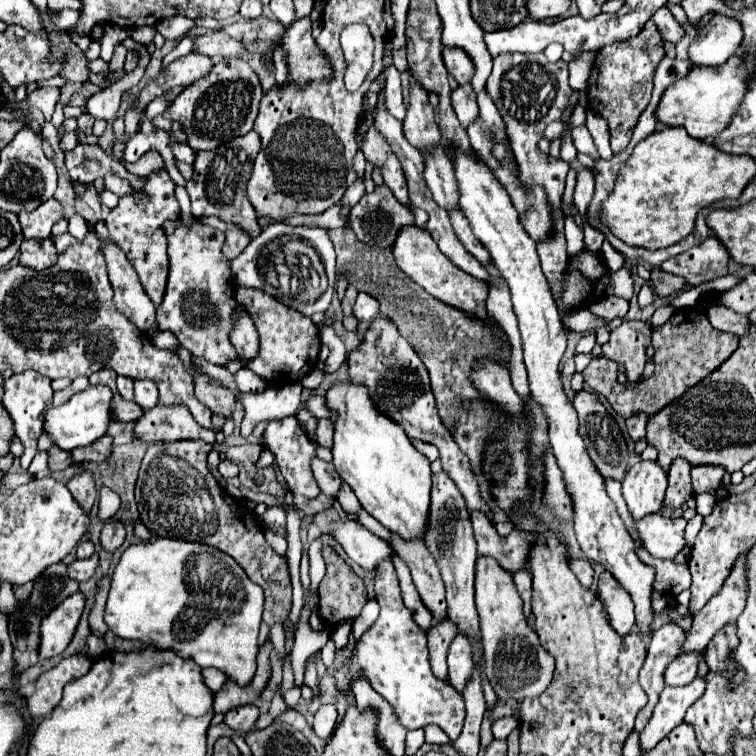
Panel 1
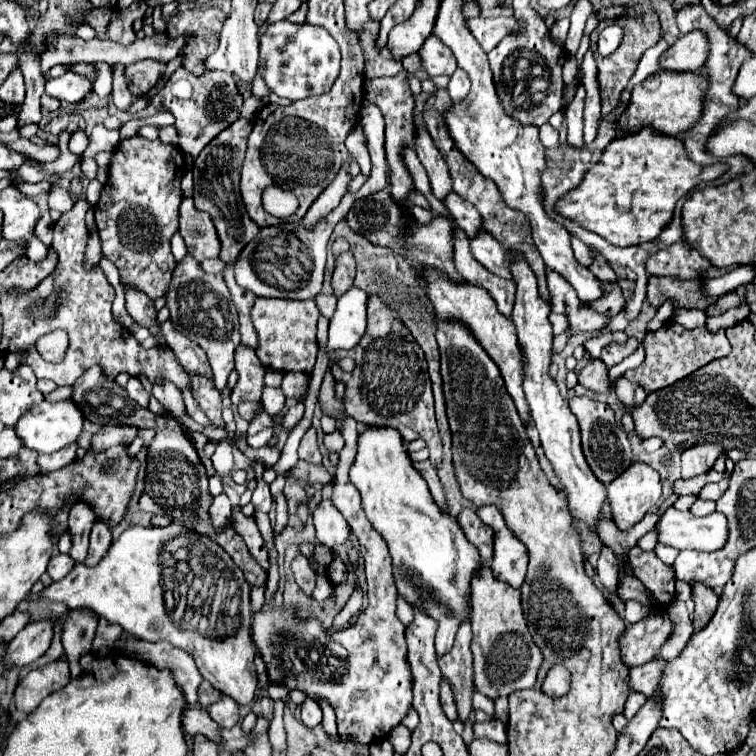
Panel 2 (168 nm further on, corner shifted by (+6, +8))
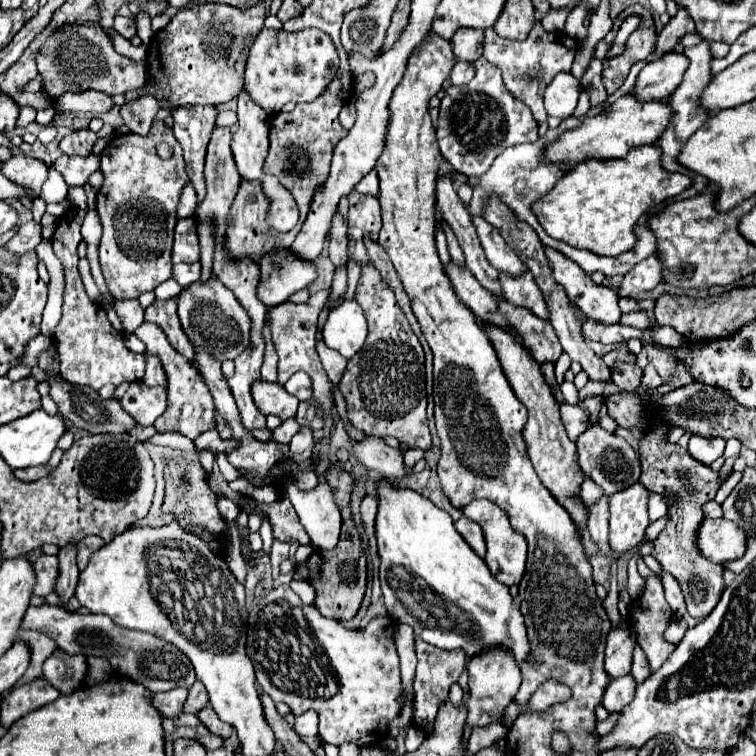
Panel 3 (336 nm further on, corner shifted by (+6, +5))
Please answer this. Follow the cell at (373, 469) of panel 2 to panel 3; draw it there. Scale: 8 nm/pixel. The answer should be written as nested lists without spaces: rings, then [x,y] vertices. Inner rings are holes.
[[[380,483],[378,493],[378,515],[376,515],[376,541],[378,541],[378,555],[380,555],[380,585],[382,597],[386,603],[386,611],[392,613],[392,595],[402,593],[402,623],[412,625],[414,633],[420,635],[426,643],[454,651],[462,649],[468,657],[480,653],[484,647],[502,647],[512,651],[512,657],[518,665],[530,659],[530,641],[526,635],[526,625],[520,609],[514,605],[514,599],[506,585],[496,581],[484,563],[468,543],[464,543],[462,535],[454,531],[454,523],[450,515],[438,509],[432,501],[422,497],[420,493],[408,489],[394,489],[388,483]],[[382,573],[390,575],[390,583],[382,583]]]

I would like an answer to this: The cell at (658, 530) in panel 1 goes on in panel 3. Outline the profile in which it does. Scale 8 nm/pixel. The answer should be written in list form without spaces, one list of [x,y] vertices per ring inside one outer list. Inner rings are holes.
[[[704,519],[698,529],[698,549],[712,563],[736,561],[746,553],[746,533],[726,519]]]

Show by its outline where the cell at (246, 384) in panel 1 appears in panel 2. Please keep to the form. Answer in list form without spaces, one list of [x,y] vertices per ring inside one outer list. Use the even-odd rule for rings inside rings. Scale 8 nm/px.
[[[264,388],[264,392],[262,392],[262,406],[266,408],[266,412],[270,416],[282,412],[284,400],[286,398],[284,398],[284,394],[282,394],[280,388]]]

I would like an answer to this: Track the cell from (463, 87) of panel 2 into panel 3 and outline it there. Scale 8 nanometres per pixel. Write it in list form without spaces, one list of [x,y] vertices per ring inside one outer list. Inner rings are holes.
[[[464,61],[456,63],[452,73],[450,73],[452,85],[466,85],[466,83],[470,83],[472,77],[474,77],[474,65],[472,63],[464,63]]]

